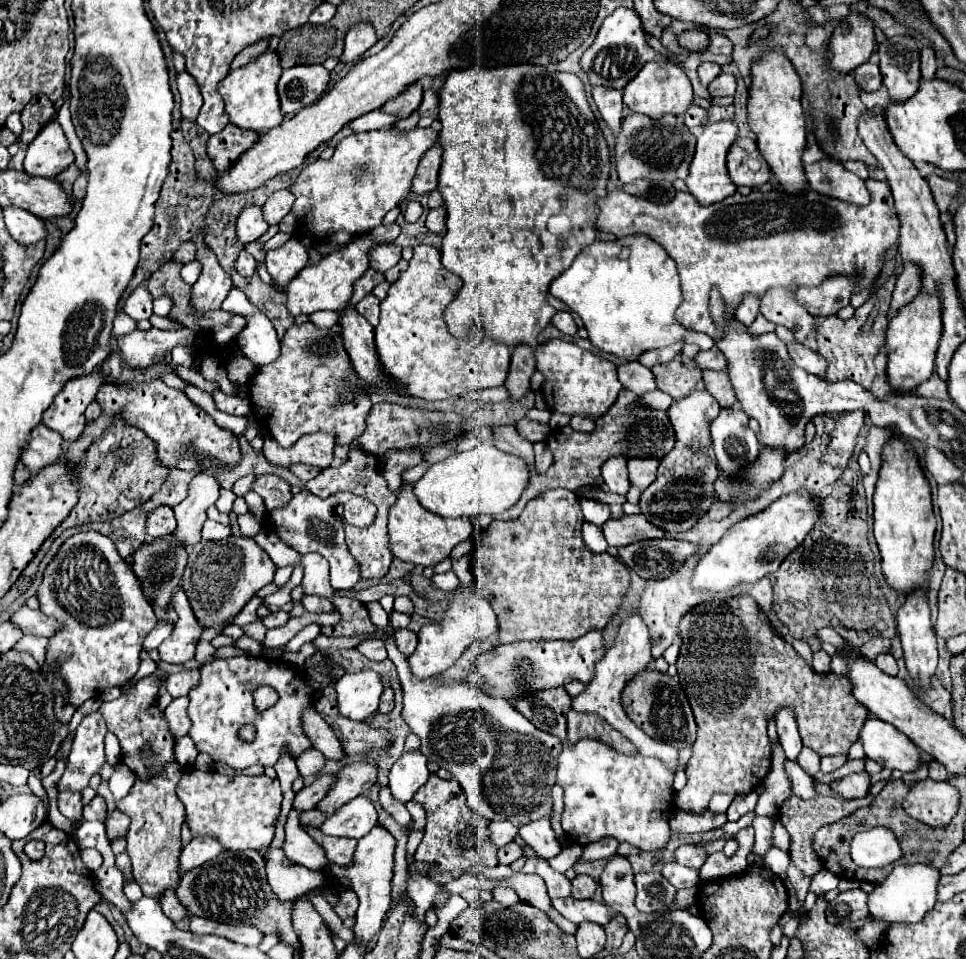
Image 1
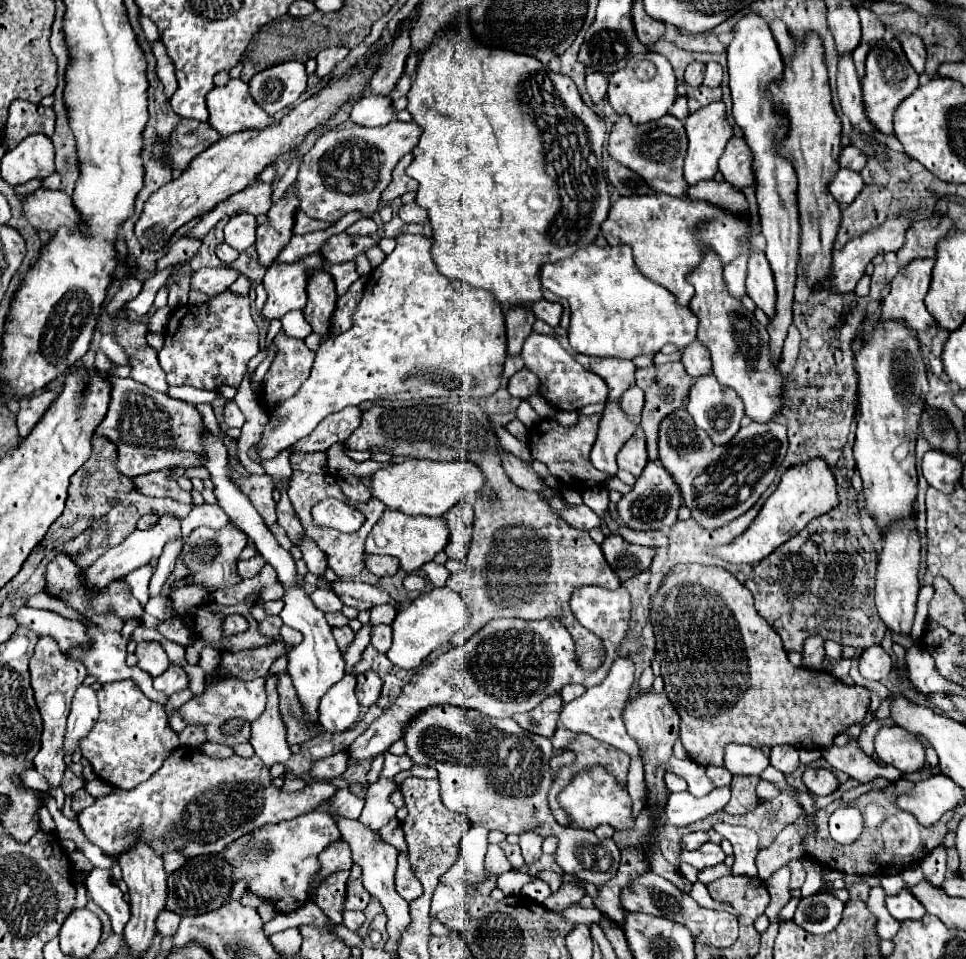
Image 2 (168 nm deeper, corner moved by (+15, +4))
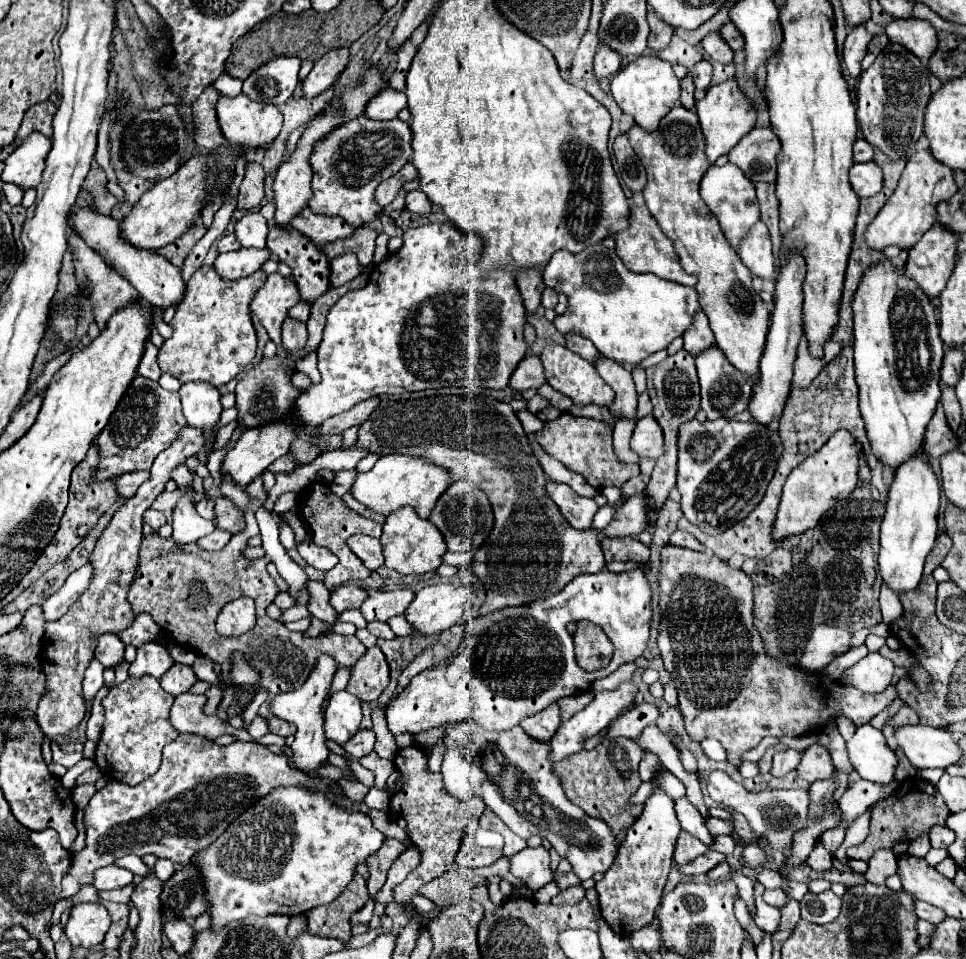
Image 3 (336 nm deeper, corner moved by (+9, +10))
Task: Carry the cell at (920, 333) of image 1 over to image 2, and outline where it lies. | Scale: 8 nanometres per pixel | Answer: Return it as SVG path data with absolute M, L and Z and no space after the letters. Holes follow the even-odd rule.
M929 258L925 262L913 262L907 268L899 268L897 276L891 282L889 294L883 298L881 320L903 320L913 334L921 334L929 326L935 326L937 322L935 322L933 314L925 306L925 294L931 284L931 270L933 270L933 260L929 260Z

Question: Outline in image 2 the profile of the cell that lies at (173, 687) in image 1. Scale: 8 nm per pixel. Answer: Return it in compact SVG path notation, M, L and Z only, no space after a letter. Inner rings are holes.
M171 664L161 676L157 676L153 680L153 686L155 686L155 690L161 690L167 696L171 696L171 694L187 688L187 674L179 666Z

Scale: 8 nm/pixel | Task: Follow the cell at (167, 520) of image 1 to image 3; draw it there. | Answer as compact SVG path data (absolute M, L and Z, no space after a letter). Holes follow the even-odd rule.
M149 508L149 510L145 510L145 514L143 514L143 522L149 524L153 530L159 530L167 520L165 520L165 516L163 516L161 512Z

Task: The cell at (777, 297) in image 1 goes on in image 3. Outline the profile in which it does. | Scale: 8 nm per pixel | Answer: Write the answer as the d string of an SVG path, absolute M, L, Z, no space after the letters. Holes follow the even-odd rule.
M759 220L751 226L747 236L739 244L739 256L743 264L765 282L773 276L773 254L771 254L771 238L767 226Z

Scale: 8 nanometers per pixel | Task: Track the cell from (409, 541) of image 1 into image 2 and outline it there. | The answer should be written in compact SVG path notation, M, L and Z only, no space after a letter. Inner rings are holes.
M387 508L379 522L373 526L373 530L367 536L365 550L369 554L387 554L395 556L401 564L401 570L407 574L421 568L425 562L433 560L437 552L441 552L447 544L449 528L445 518L429 518L429 516L407 516L403 512Z

